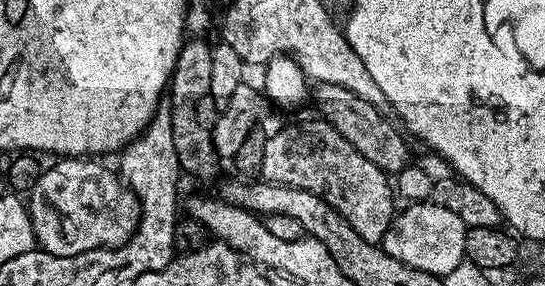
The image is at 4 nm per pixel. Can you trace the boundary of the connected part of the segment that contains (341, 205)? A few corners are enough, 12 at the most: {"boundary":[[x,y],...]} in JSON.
{"boundary":[[321,117],[267,134],[264,178],[381,241],[392,179]]}

